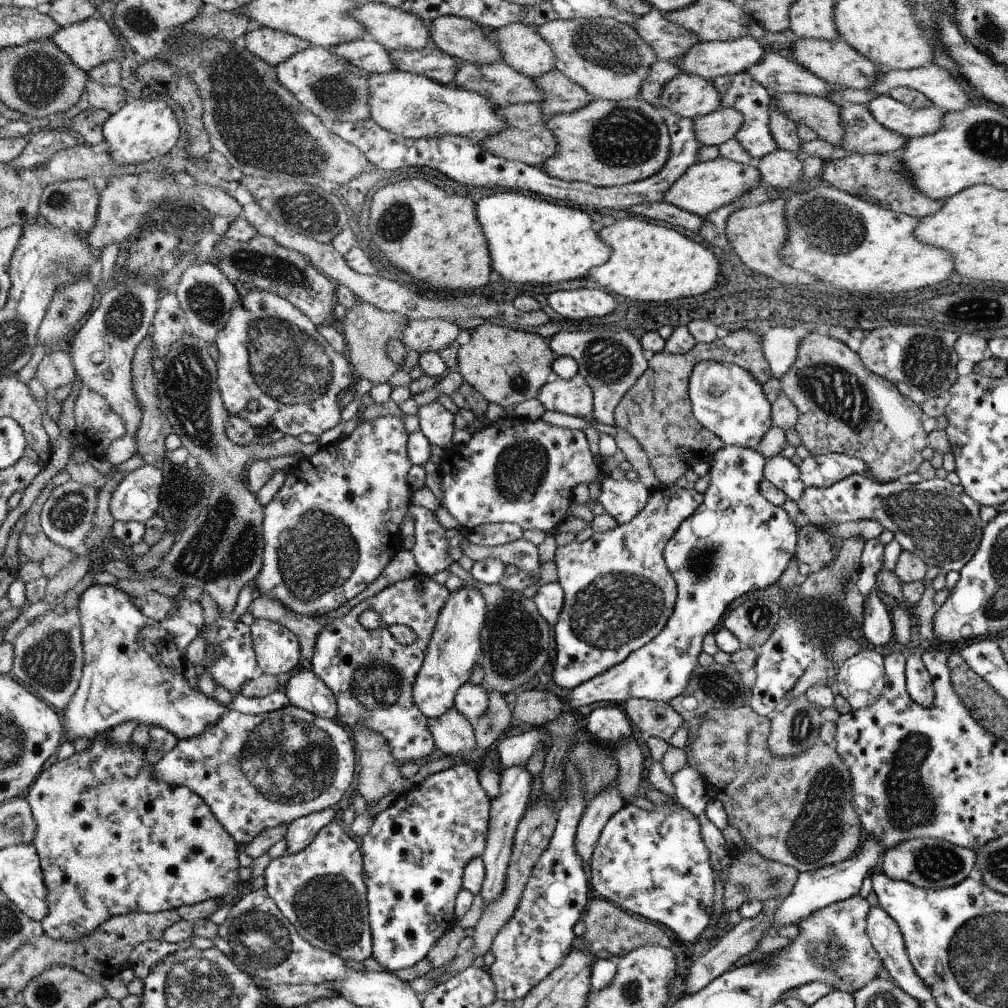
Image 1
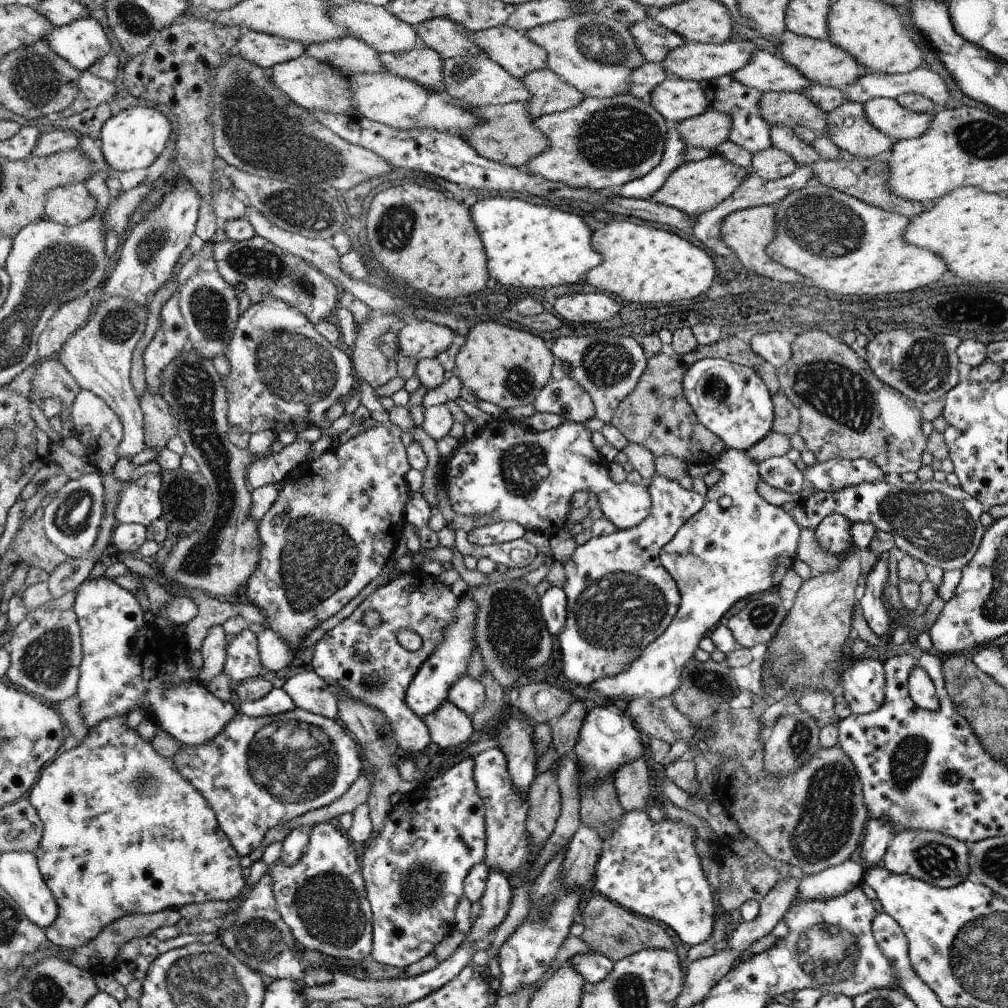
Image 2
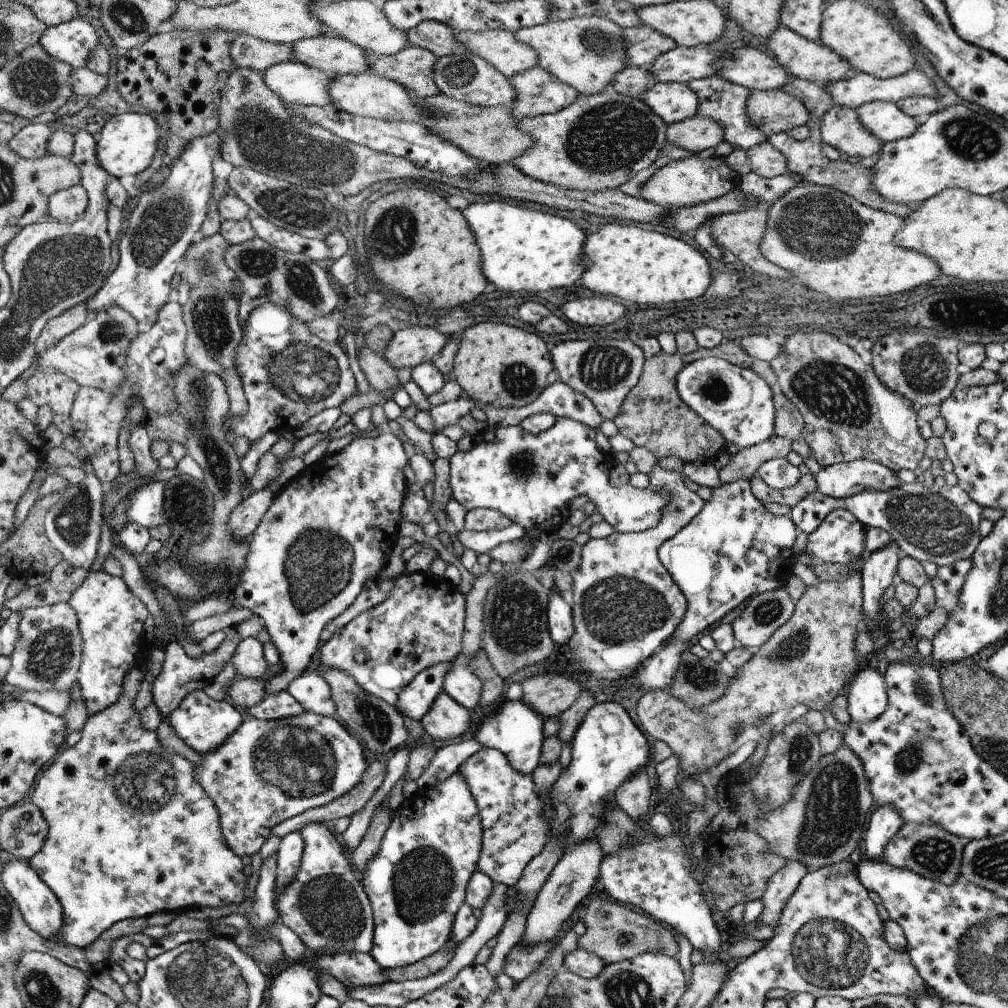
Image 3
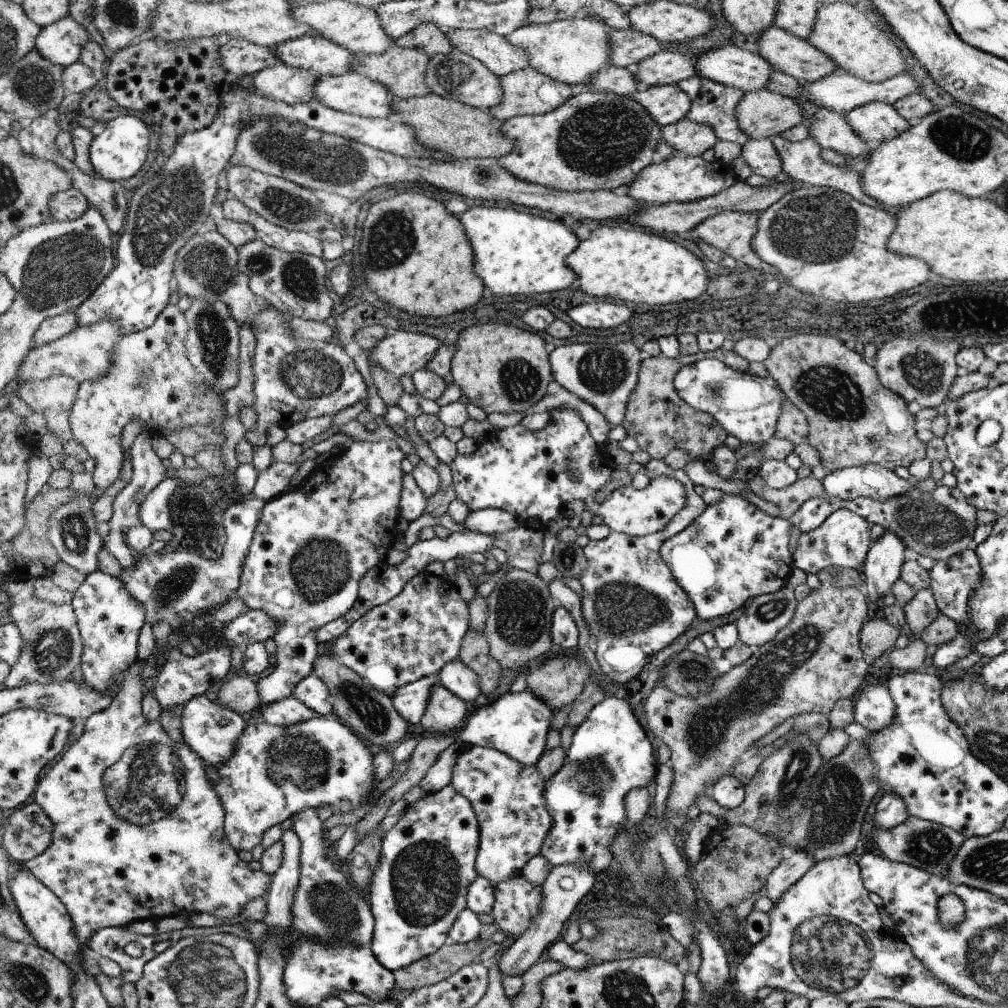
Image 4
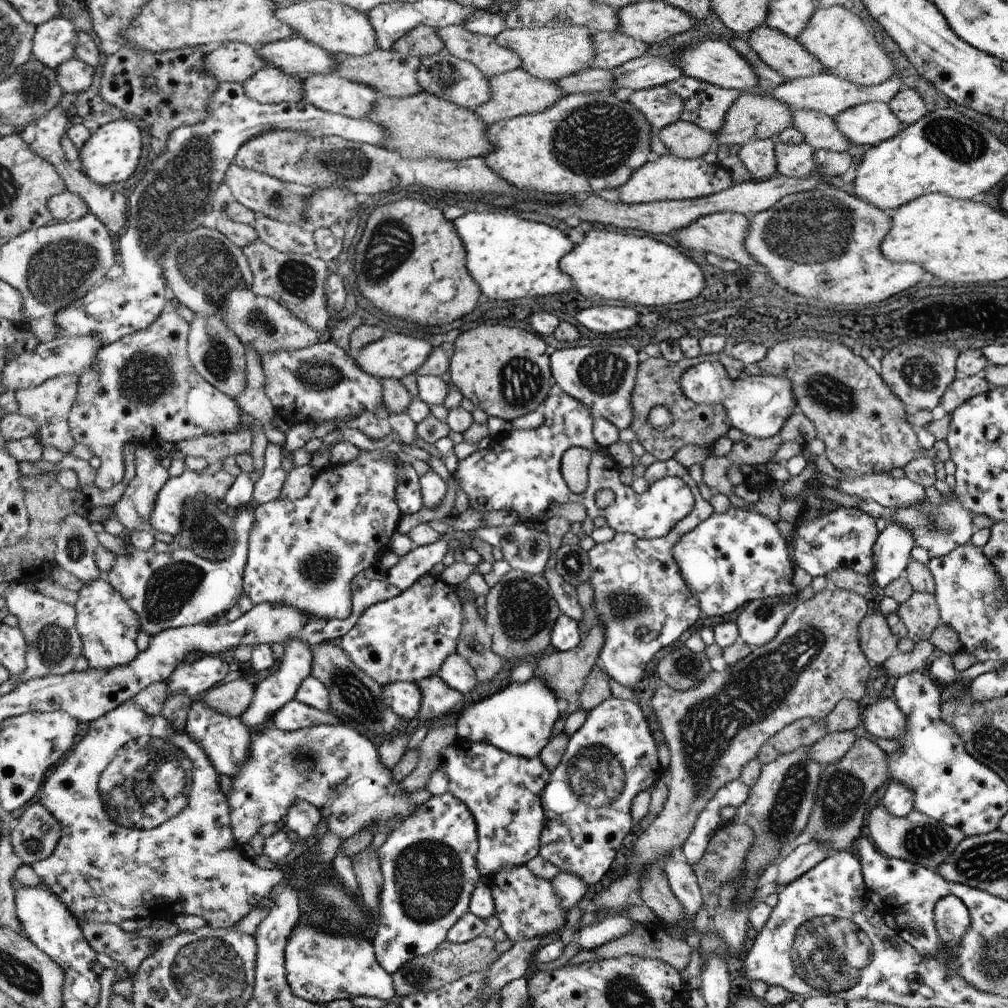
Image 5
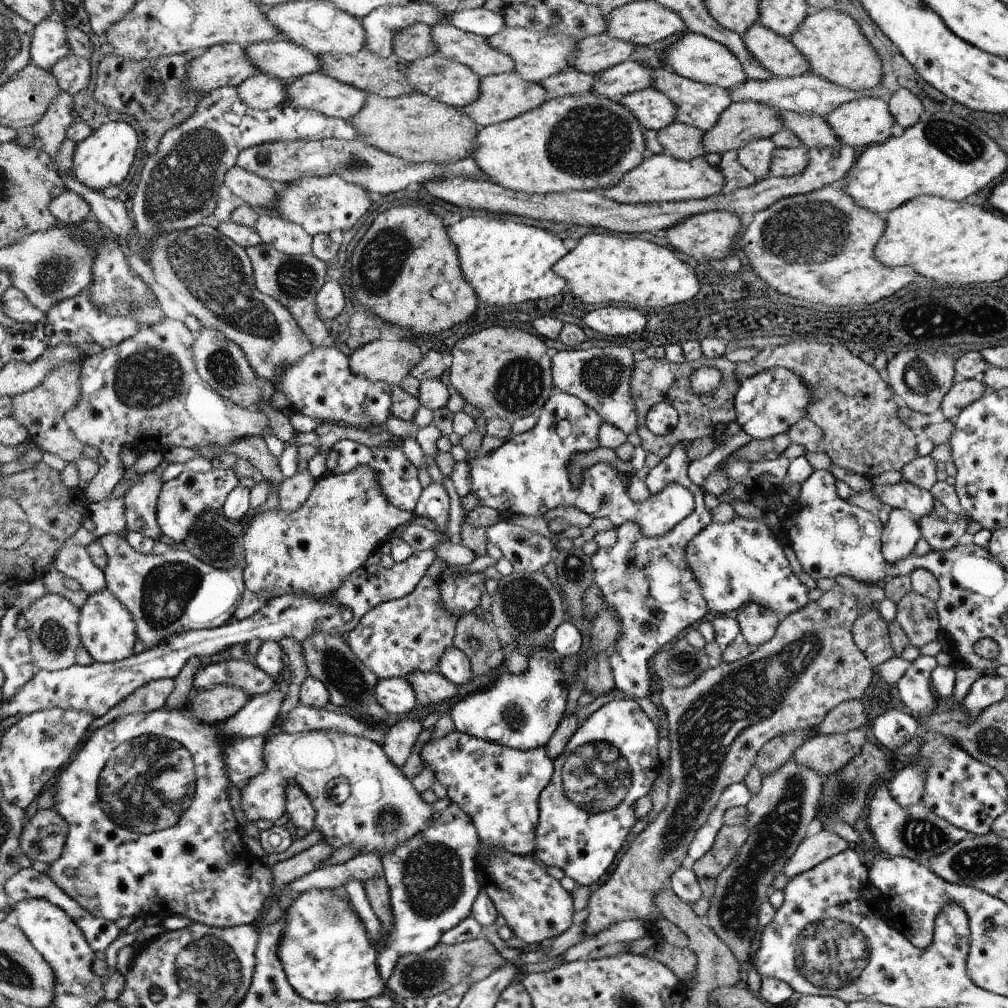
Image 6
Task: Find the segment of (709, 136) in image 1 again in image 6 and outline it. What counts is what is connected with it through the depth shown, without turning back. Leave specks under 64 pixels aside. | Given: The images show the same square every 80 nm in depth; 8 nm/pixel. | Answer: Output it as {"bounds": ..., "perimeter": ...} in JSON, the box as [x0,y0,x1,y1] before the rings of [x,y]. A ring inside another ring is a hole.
{"bounds":[657,121,706,161],"perimeter":[[[674,121],[657,131],[657,140],[664,148],[664,153],[681,161],[691,161],[706,154],[703,145],[704,133],[696,127]]]}

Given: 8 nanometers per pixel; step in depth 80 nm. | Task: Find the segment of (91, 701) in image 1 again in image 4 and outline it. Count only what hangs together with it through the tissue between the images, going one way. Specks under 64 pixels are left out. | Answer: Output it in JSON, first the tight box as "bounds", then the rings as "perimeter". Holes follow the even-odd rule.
{"bounds":[71,570,246,767],"perimeter":[[[100,570],[85,577],[85,581],[74,593],[71,605],[78,616],[80,634],[84,634],[83,680],[95,691],[107,693],[118,676],[140,660],[136,647],[140,628],[146,622],[146,611],[118,577]],[[205,694],[195,696],[185,704],[182,714],[183,740],[210,766],[219,767],[232,758],[239,738],[243,736],[246,728],[246,722],[240,713],[236,713],[218,702],[211,701]]]}

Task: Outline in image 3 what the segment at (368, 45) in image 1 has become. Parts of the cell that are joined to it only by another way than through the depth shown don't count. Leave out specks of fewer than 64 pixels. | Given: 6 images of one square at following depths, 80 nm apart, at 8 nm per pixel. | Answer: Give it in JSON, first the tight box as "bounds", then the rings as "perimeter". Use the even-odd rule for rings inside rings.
{"bounds":[292,33,369,79],"perimeter":[[[331,33],[302,39],[292,46],[294,61],[324,71],[331,79],[369,70],[365,51]]]}

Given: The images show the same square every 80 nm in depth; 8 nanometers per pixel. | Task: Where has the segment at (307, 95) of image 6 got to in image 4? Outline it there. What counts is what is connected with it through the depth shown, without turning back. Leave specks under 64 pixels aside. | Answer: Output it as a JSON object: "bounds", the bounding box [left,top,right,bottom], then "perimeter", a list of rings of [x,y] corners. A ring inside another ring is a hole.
{"bounds":[315,72,394,118],"perimeter":[[[344,72],[341,75],[320,76],[318,84],[315,86],[315,101],[324,106],[351,115],[361,117],[392,118],[394,110],[394,92],[385,87],[382,83],[363,77],[356,72]]]}

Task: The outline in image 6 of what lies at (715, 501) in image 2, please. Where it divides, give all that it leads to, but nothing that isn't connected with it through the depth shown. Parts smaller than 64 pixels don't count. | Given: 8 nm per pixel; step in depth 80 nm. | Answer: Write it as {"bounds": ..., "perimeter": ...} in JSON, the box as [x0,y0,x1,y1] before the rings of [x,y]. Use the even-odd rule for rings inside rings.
{"bounds":[685,516,811,620],"perimeter":[[[740,516],[727,523],[710,523],[687,544],[685,557],[691,571],[700,583],[702,594],[708,608],[716,614],[728,614],[738,610],[748,602],[759,604],[769,611],[779,614],[780,620],[804,608],[811,600],[808,587],[800,583],[786,559],[784,549],[778,543],[777,533],[762,521],[753,521]]]}

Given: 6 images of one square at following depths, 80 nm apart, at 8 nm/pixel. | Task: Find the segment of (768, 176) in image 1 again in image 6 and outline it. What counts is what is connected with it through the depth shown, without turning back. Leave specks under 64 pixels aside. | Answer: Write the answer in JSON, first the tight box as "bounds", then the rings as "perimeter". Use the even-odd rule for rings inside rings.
{"bounds":[736,138,776,181],"perimeter":[[[769,138],[750,141],[746,146],[736,150],[738,162],[761,181],[770,176],[769,168],[776,147]]]}

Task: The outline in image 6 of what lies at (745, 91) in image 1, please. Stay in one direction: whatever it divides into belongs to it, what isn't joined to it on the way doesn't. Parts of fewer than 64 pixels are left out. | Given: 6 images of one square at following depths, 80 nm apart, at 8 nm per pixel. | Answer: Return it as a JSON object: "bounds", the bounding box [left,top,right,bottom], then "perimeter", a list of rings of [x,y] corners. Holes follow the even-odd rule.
{"bounds":[651,67,733,132],"perimeter":[[[660,67],[653,72],[651,86],[665,94],[676,105],[675,120],[677,123],[686,123],[706,132],[716,124],[718,117],[733,103],[731,94],[724,87],[707,85],[696,80],[676,74],[674,71]]]}

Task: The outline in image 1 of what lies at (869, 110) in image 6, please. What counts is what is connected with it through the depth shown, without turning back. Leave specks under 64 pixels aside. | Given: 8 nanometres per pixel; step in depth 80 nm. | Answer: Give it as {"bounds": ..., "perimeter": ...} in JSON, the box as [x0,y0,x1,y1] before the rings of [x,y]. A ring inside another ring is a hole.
{"bounds":[868,95,946,139],"perimeter":[[[889,95],[876,96],[868,104],[868,110],[881,126],[908,139],[938,132],[946,116],[946,112],[938,106],[912,108]]]}

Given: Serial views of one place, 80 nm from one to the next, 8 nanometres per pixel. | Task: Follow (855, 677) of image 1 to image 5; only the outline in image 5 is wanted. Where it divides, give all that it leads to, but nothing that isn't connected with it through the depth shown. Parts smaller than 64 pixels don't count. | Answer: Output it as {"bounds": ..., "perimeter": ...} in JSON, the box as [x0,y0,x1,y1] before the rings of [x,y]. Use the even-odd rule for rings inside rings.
{"bounds":[862,697,907,739],"perimeter":[[[881,697],[879,700],[862,709],[863,725],[878,738],[898,739],[907,731],[906,716],[890,698]]]}

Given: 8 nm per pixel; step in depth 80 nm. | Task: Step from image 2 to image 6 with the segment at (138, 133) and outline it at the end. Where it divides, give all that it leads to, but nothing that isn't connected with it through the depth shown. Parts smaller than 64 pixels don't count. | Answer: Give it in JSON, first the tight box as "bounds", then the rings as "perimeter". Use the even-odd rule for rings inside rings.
{"bounds":[71,122,138,191],"perimeter":[[[107,122],[76,145],[71,173],[78,182],[95,191],[106,190],[106,186],[116,187],[128,176],[130,166],[136,158],[136,150],[138,150],[138,134],[130,124]]]}

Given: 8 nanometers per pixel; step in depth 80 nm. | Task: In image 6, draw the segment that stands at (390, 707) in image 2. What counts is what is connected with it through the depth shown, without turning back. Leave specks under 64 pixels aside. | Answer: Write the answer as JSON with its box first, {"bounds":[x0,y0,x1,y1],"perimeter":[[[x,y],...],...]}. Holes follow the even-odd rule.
{"bounds":[346,575,458,679],"perimeter":[[[424,575],[410,594],[375,606],[346,634],[351,651],[379,679],[405,678],[414,671],[434,671],[445,650],[453,645],[458,617],[439,605],[437,583]]]}

